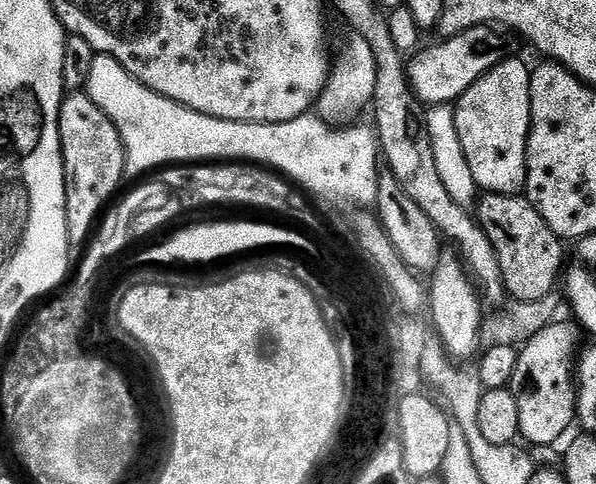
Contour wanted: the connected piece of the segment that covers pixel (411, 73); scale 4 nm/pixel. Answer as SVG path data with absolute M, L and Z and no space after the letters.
M493 24L472 26L455 36L438 41L438 46L430 50L422 49L414 53L408 63L407 73L417 101L429 108L456 103L457 99L465 95L467 88L475 84L475 80L482 78L492 66L510 57L509 42L500 33L504 34Z

